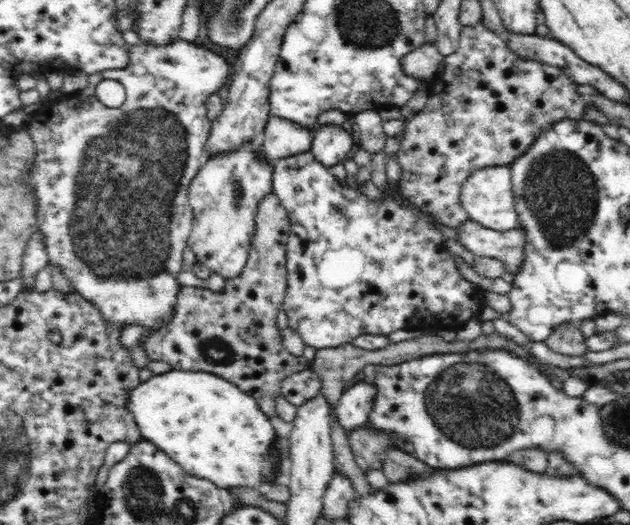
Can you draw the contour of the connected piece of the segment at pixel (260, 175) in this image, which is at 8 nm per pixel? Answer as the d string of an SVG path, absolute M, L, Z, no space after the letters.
M251 141L244 142L238 149L217 153L207 157L202 167L189 184L188 204L192 208L194 222L188 244L195 253L196 260L204 264L210 272L217 272L225 281L235 278L243 272L249 258L249 242L255 236L255 216L259 202L269 193L273 193L273 165L261 159L259 148Z

